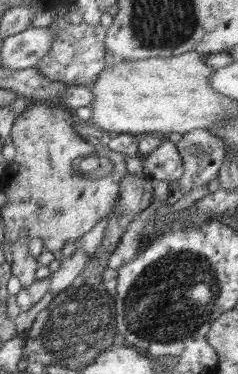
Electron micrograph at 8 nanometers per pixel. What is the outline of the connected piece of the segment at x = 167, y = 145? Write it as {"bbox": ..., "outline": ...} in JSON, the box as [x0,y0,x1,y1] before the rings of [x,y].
{"bbox":[142,139,186,181],"outline":[[[170,139],[162,140],[158,148],[142,158],[143,172],[152,180],[179,181],[186,168],[177,146]]]}

